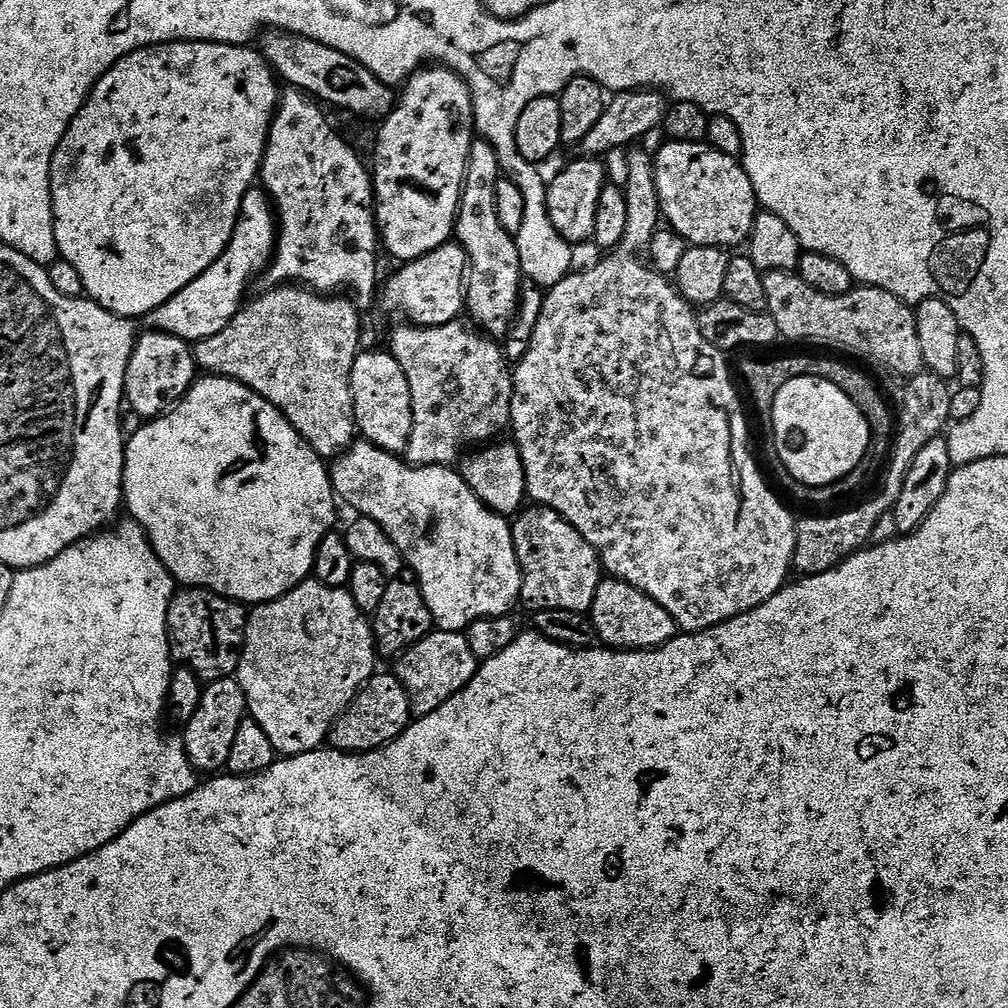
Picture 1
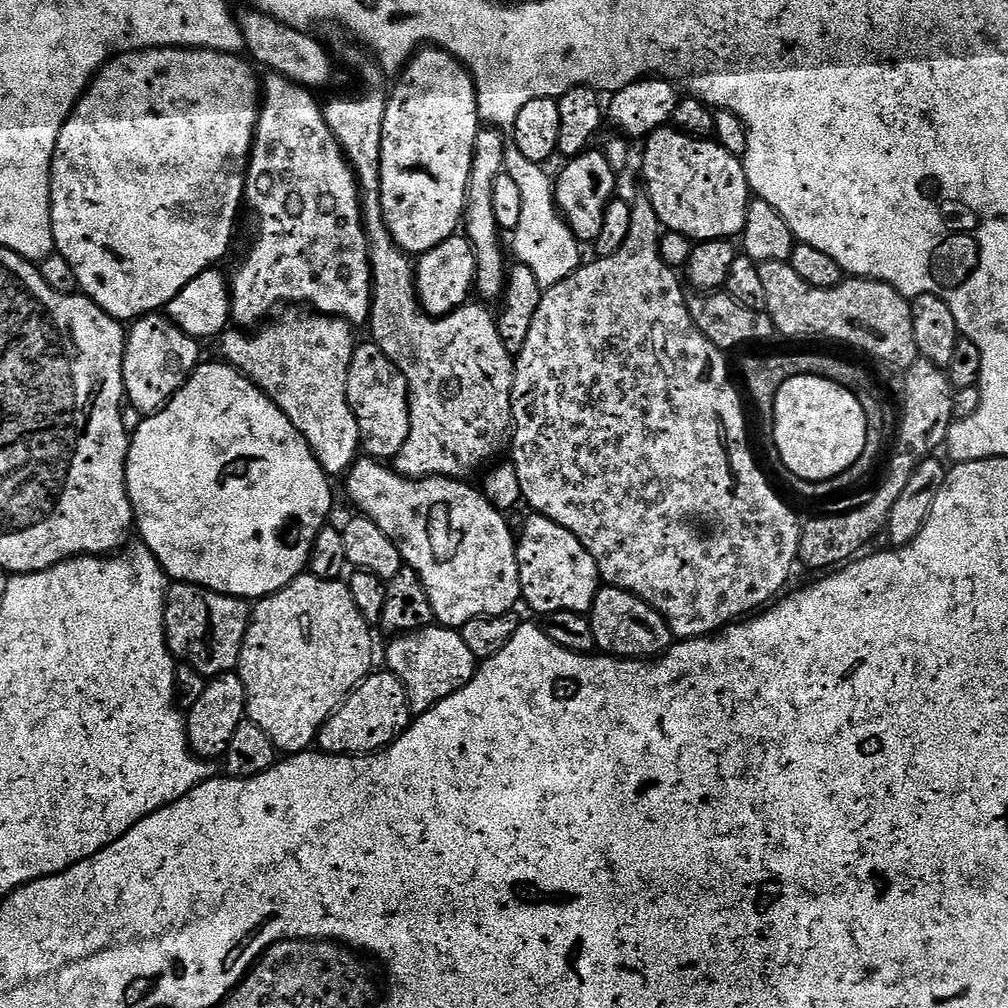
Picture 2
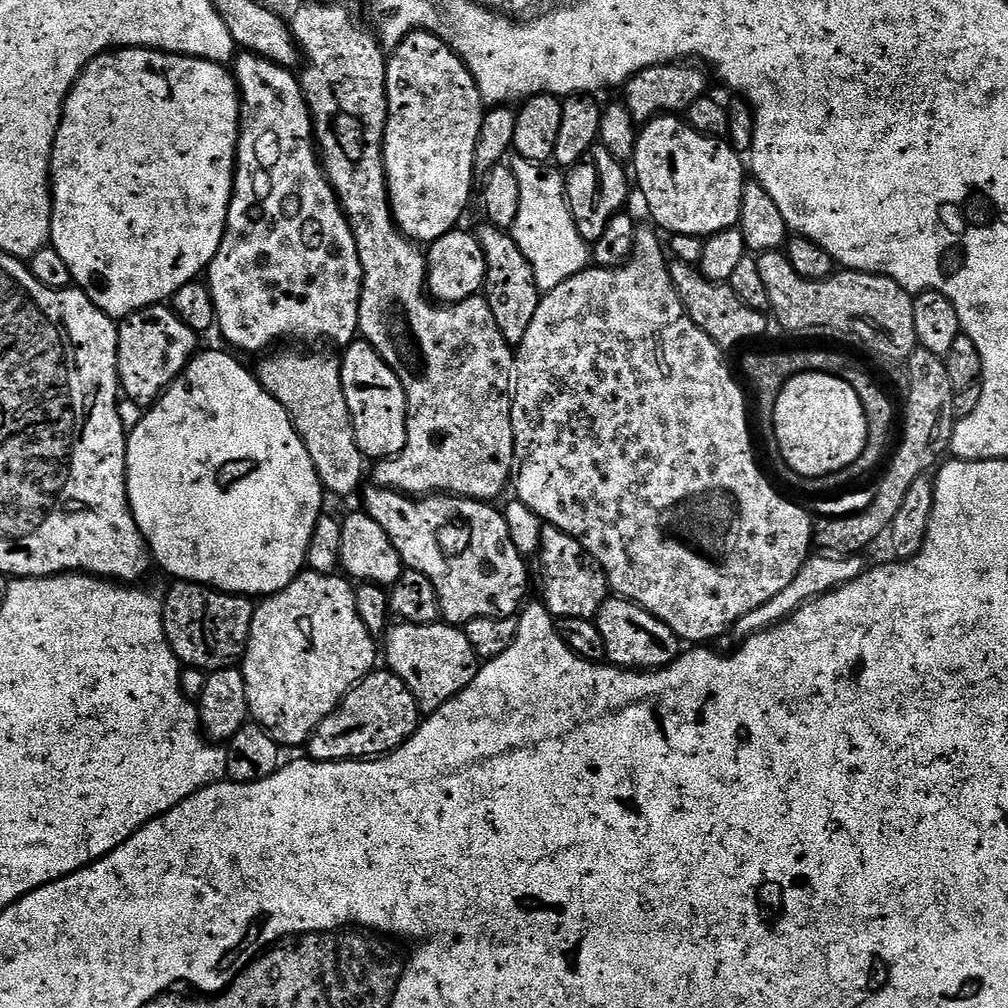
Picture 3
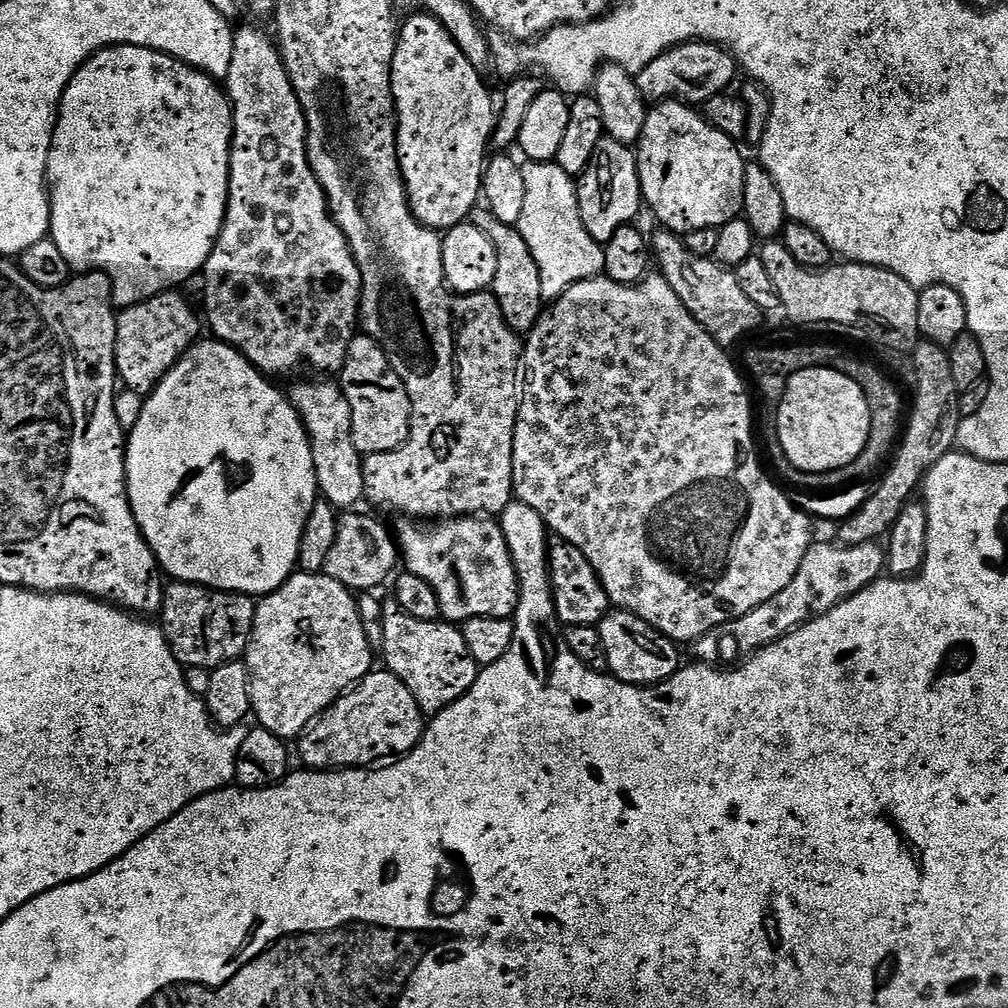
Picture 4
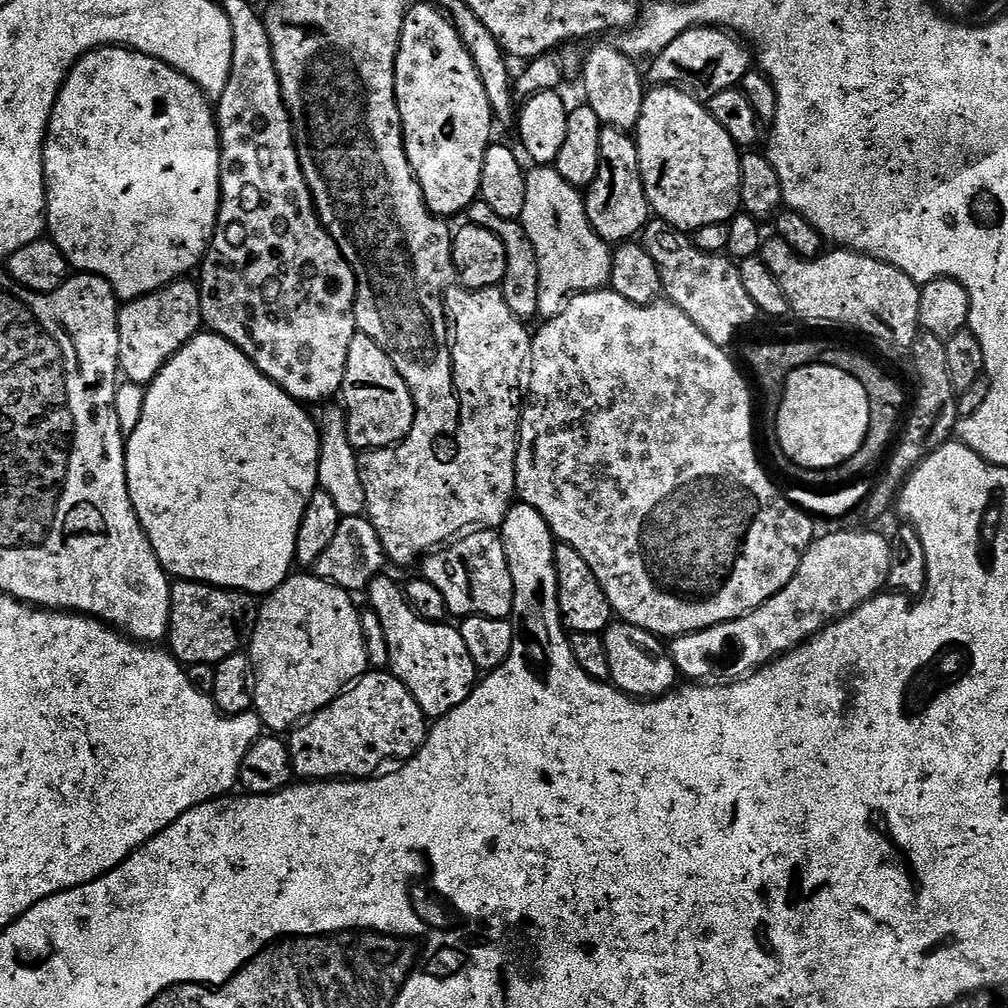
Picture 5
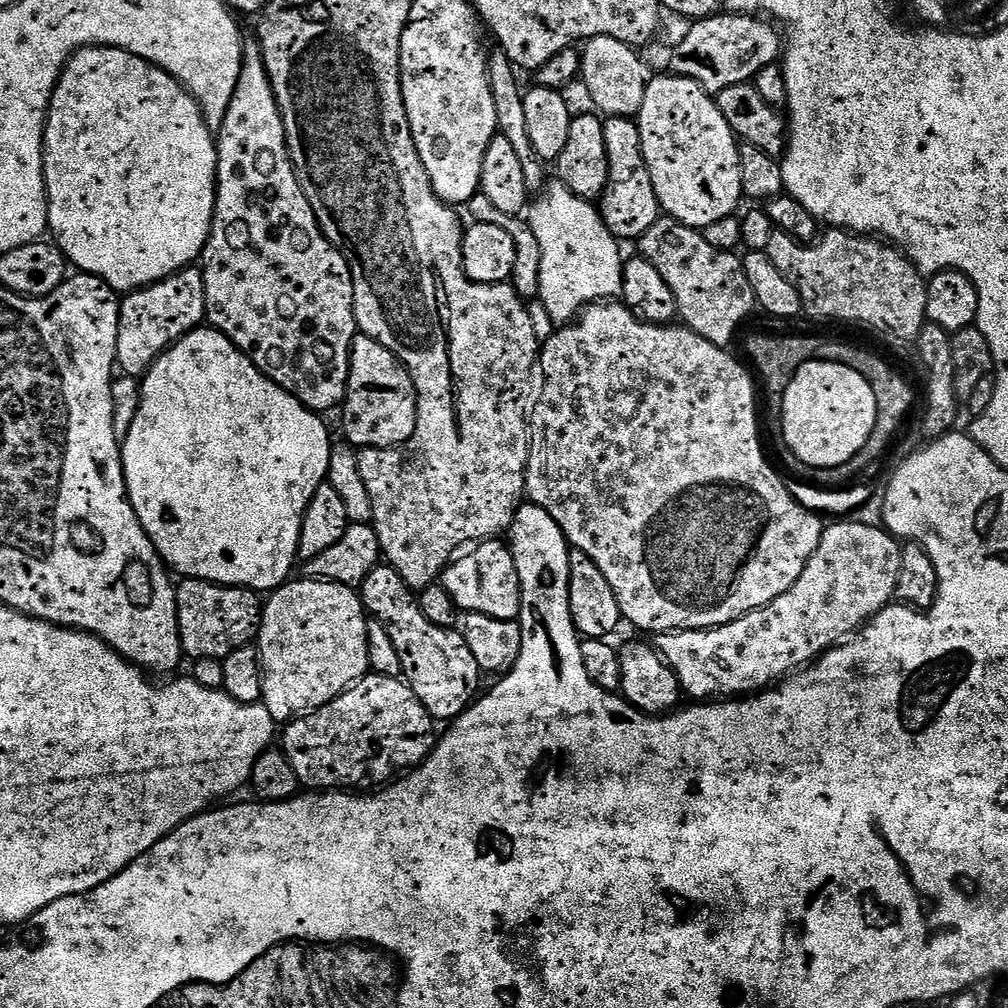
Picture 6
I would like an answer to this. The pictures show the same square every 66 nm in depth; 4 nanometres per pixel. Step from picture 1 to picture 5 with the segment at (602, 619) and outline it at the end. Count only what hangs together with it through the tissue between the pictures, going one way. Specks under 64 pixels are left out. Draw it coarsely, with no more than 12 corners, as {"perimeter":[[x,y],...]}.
{"perimeter":[[623,622],[602,635],[610,680],[637,698],[677,687],[661,637]]}

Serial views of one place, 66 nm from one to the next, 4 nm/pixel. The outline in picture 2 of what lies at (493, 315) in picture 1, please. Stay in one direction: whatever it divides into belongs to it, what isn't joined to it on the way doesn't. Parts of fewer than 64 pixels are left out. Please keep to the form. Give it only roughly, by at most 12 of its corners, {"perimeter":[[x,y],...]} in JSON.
{"perimeter":[[482,126],[462,221],[476,254],[475,291],[499,301],[506,244],[494,218],[494,181],[509,141]]}

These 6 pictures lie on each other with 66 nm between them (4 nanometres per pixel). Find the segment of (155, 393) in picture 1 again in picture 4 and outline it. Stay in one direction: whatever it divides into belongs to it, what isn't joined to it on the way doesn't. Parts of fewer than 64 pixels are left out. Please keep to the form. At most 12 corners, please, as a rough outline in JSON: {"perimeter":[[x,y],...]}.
{"perimeter":[[180,290],[120,308],[116,375],[140,398],[197,343]]}

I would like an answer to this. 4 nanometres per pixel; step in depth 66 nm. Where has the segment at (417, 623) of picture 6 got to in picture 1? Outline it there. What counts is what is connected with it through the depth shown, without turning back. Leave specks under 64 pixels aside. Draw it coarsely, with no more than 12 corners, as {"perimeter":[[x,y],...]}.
{"perimeter":[[429,632],[395,661],[413,717],[476,677],[467,635]]}

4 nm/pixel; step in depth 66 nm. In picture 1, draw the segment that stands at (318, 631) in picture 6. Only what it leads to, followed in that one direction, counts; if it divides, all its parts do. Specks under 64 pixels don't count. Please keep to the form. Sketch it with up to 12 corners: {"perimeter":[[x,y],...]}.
{"perimeter":[[315,578],[248,612],[239,680],[281,757],[377,671],[369,617]]}

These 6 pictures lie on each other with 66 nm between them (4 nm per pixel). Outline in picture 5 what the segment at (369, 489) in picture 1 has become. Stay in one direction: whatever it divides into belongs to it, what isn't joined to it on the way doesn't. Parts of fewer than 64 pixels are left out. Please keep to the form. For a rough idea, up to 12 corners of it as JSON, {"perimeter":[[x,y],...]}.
{"perimeter":[[472,530],[425,555],[453,617],[512,616],[503,539]]}

